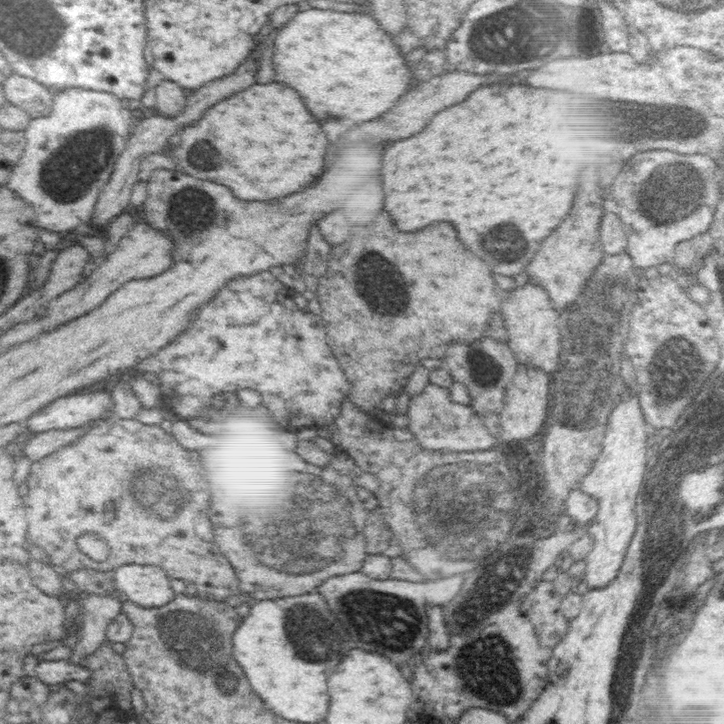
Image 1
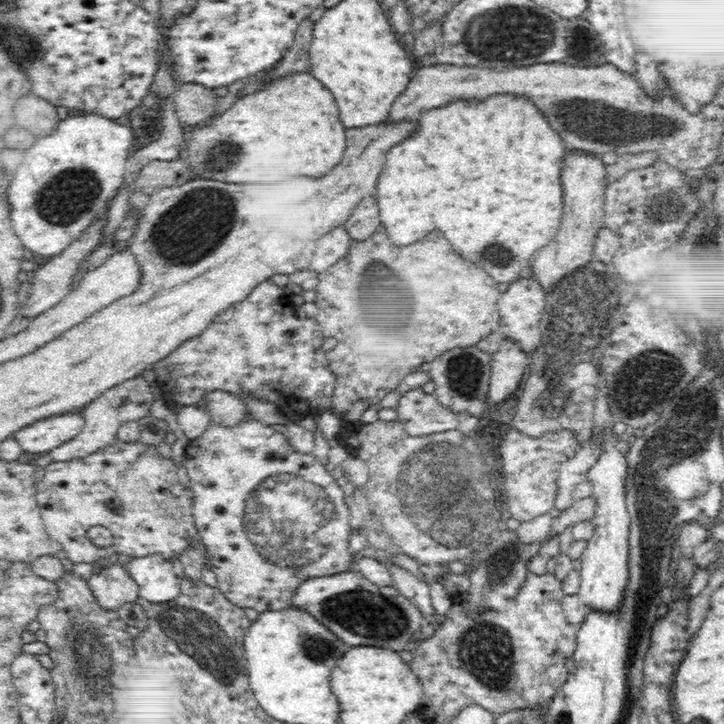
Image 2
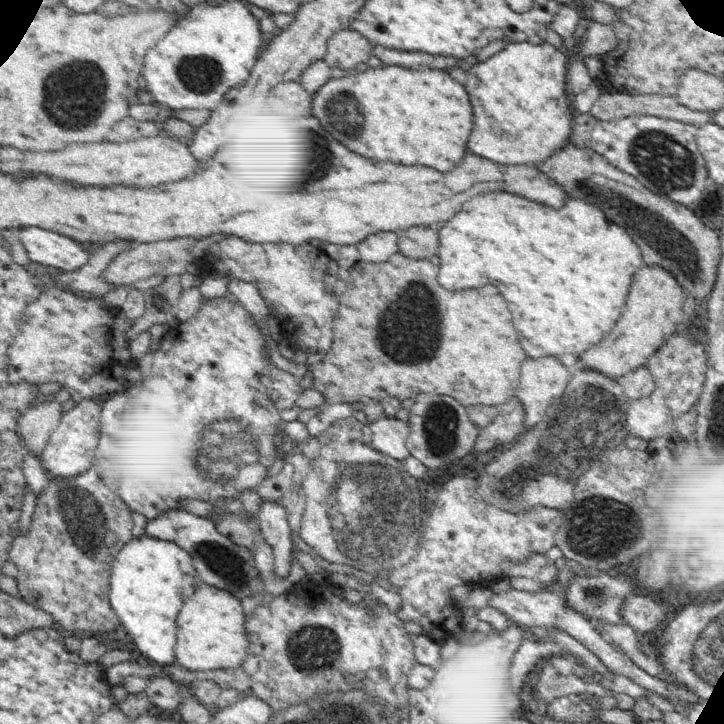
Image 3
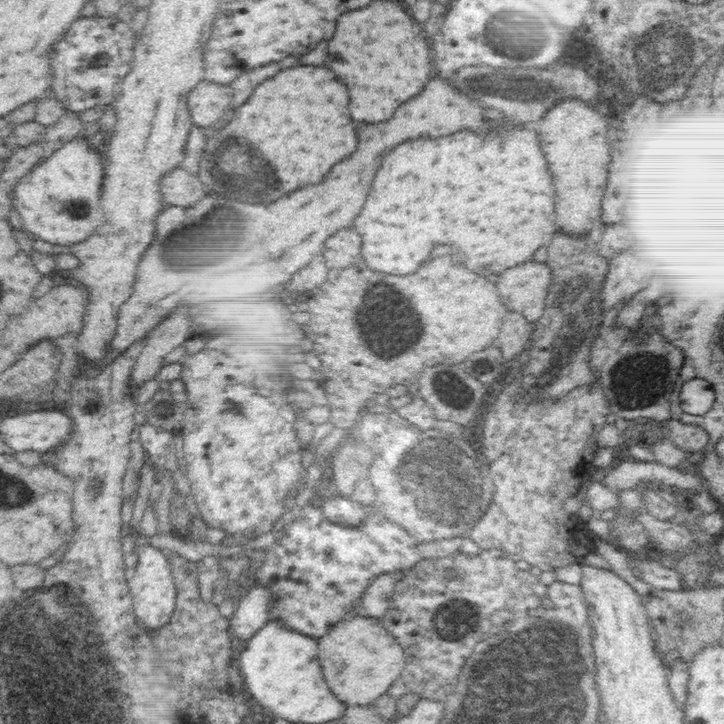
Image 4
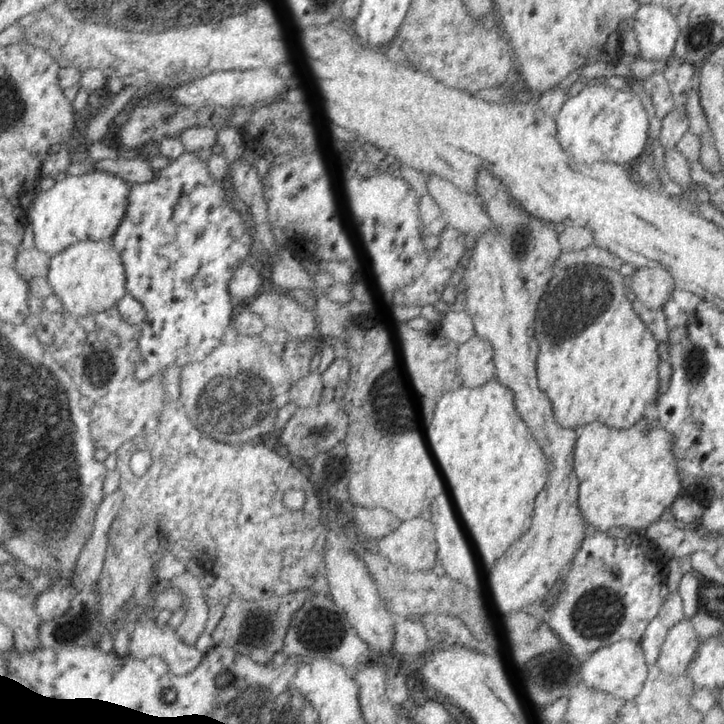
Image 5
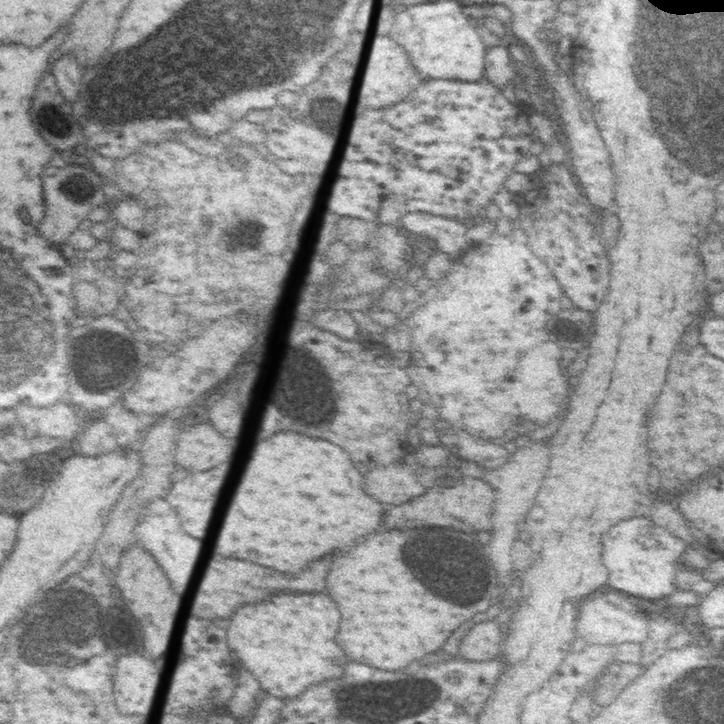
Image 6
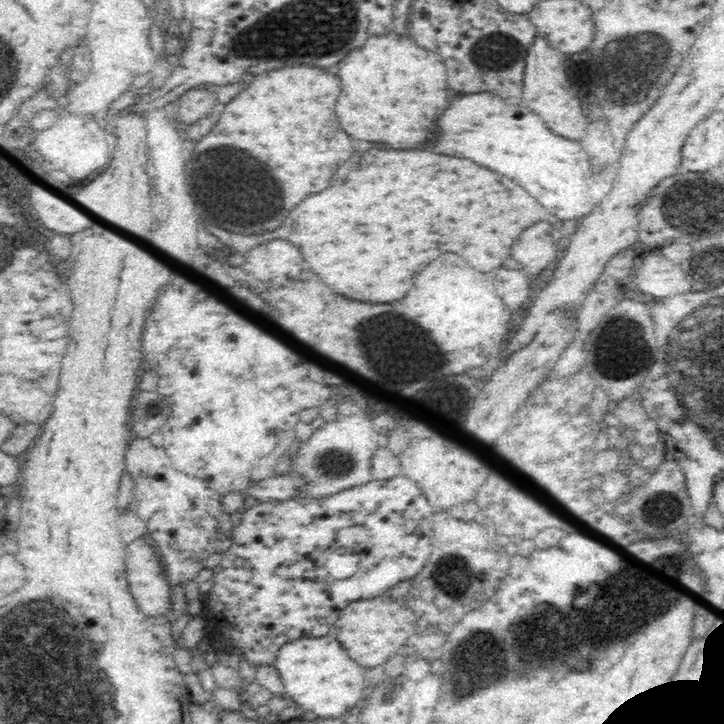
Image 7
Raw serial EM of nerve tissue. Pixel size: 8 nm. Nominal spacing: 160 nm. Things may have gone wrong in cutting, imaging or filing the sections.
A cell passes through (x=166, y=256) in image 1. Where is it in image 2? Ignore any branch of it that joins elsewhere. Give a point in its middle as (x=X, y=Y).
(x=118, y=277)

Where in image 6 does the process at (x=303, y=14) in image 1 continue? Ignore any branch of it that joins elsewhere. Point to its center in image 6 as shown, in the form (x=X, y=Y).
(x=286, y=643)

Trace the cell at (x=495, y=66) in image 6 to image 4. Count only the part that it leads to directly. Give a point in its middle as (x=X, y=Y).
(x=254, y=611)

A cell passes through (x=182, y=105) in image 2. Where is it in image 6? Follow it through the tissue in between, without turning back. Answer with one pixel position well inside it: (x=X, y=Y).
(x=481, y=643)

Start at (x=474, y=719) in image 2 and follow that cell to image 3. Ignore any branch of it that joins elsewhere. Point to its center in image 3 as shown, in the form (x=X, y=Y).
(x=249, y=714)

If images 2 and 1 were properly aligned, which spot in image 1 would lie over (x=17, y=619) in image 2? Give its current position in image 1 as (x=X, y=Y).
(x=9, y=639)

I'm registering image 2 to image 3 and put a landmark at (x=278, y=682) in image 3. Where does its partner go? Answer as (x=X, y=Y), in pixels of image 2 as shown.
(x=464, y=685)

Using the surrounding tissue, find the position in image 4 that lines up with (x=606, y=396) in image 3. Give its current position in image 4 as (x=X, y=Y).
(x=590, y=268)

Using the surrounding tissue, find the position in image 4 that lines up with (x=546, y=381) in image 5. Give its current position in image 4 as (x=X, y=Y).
(x=327, y=176)

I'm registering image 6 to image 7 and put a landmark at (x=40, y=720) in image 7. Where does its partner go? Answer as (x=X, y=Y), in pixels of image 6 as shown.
(x=721, y=44)

